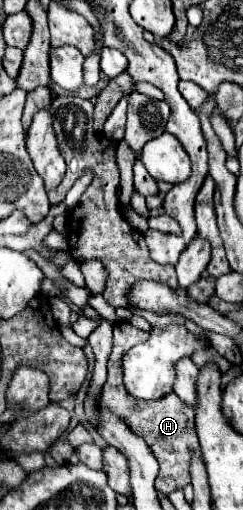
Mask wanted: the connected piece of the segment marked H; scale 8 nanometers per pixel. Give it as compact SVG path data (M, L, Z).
M117 322L113 326L113 352L111 352L109 364L107 364L109 374L107 374L107 382L103 386L103 392L101 392L101 408L105 412L117 414L117 418L123 420L129 426L129 430L133 430L137 436L141 436L149 444L151 452L155 454L155 458L159 462L159 474L155 480L155 488L161 490L163 494L169 494L169 492L183 488L185 484L191 482L189 464L191 464L193 454L201 456L201 452L199 452L199 440L197 440L195 418L193 418L195 412L189 406L185 406L175 392L171 392L169 396L163 396L155 402L139 402L133 396L129 396L125 386L123 386L121 358L129 348L145 342L147 338L149 338L149 332L133 328L131 324Z

